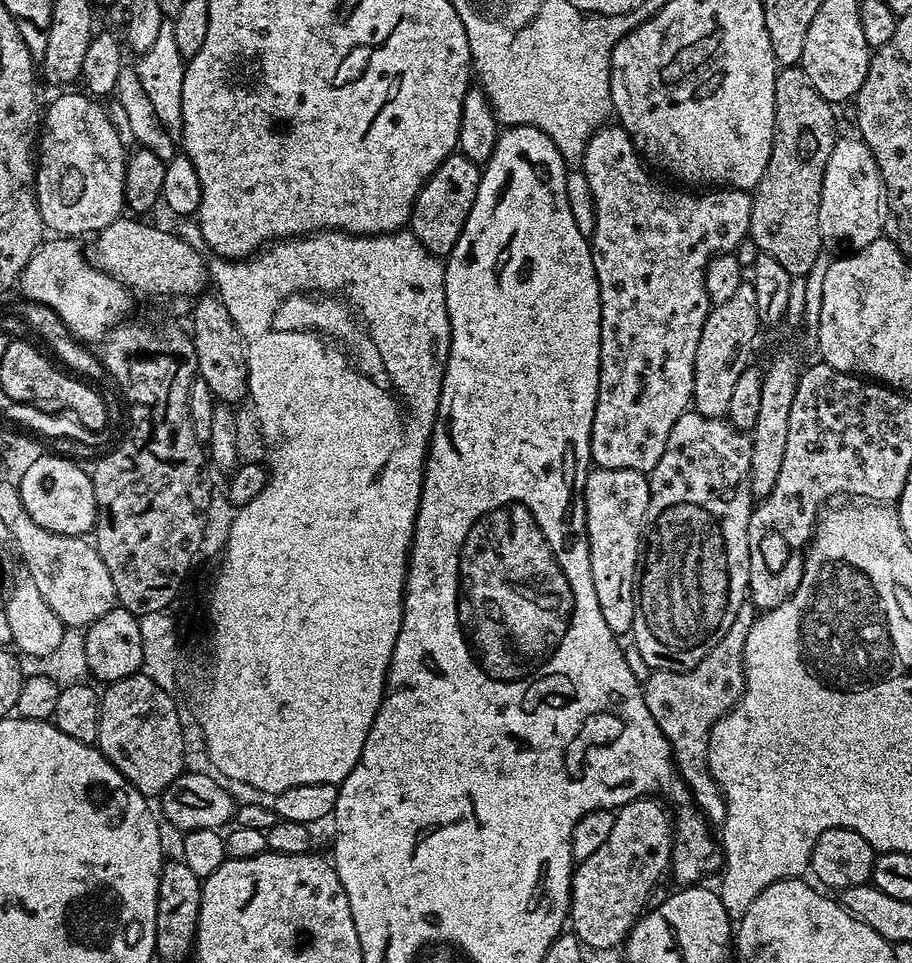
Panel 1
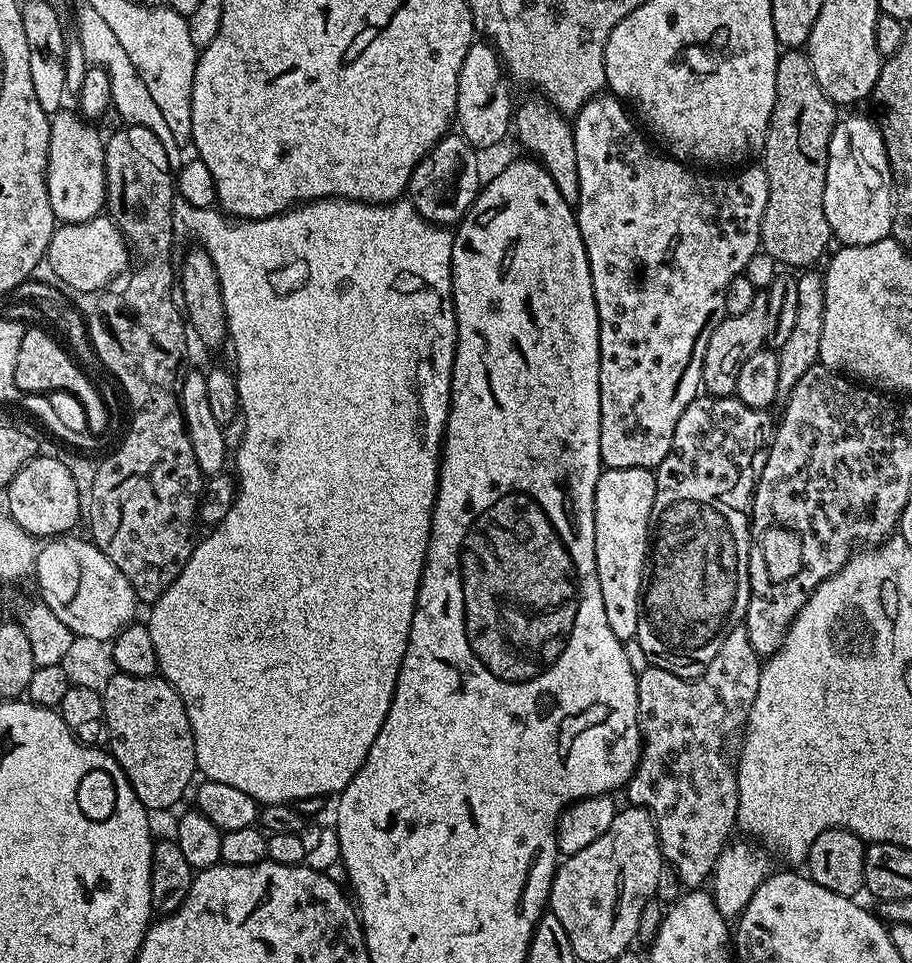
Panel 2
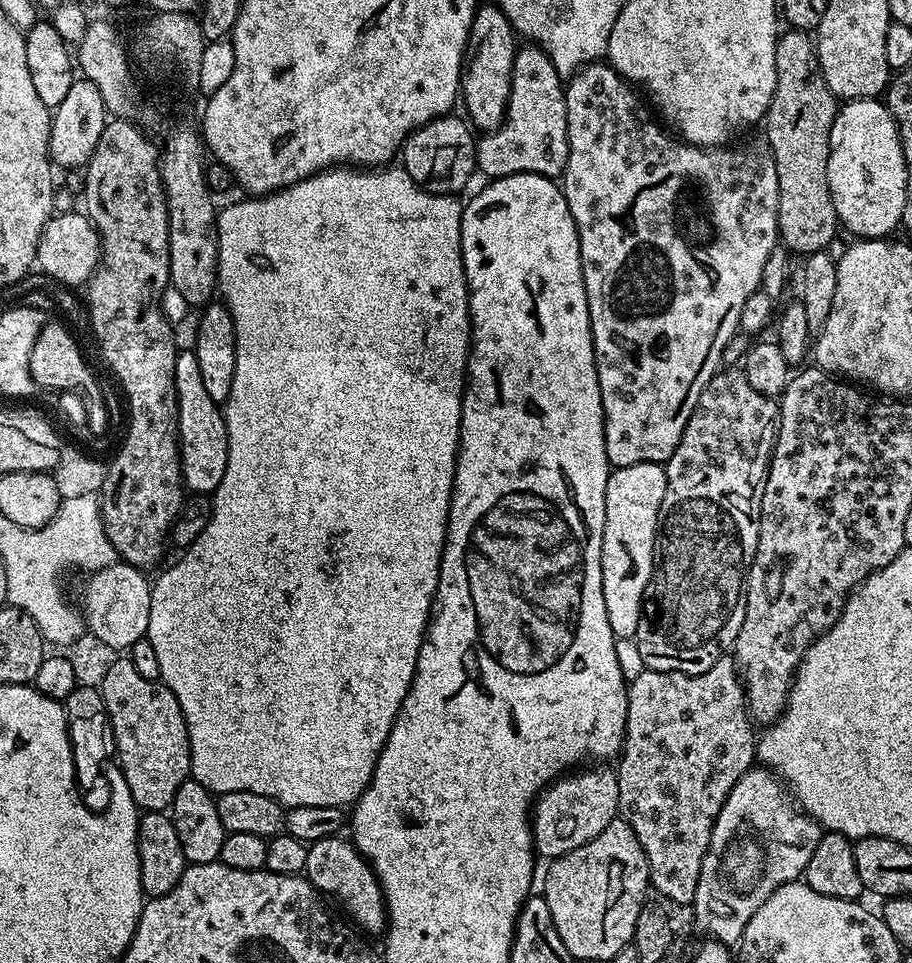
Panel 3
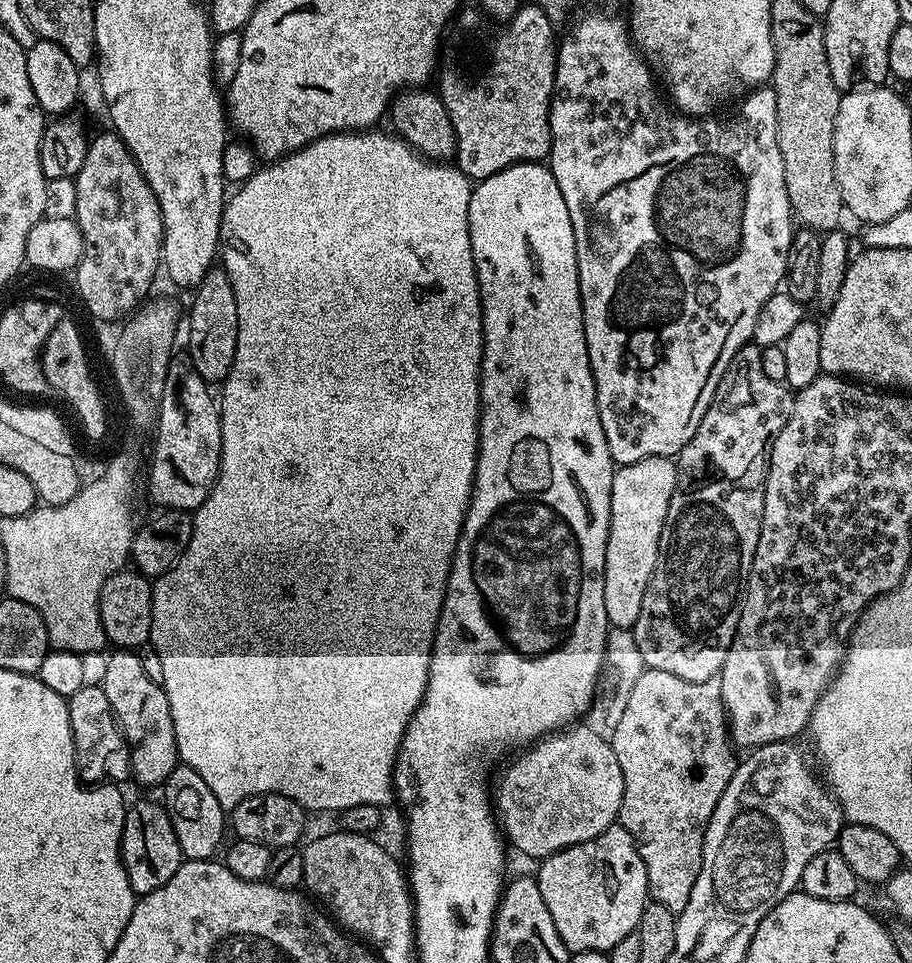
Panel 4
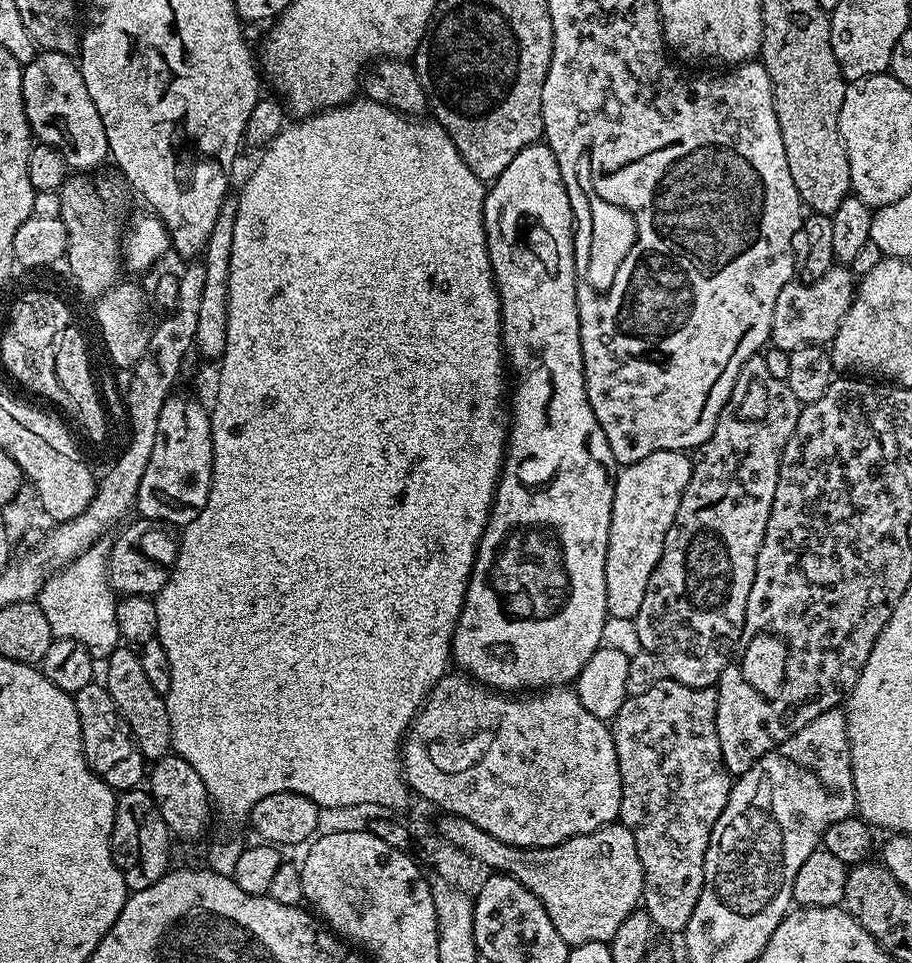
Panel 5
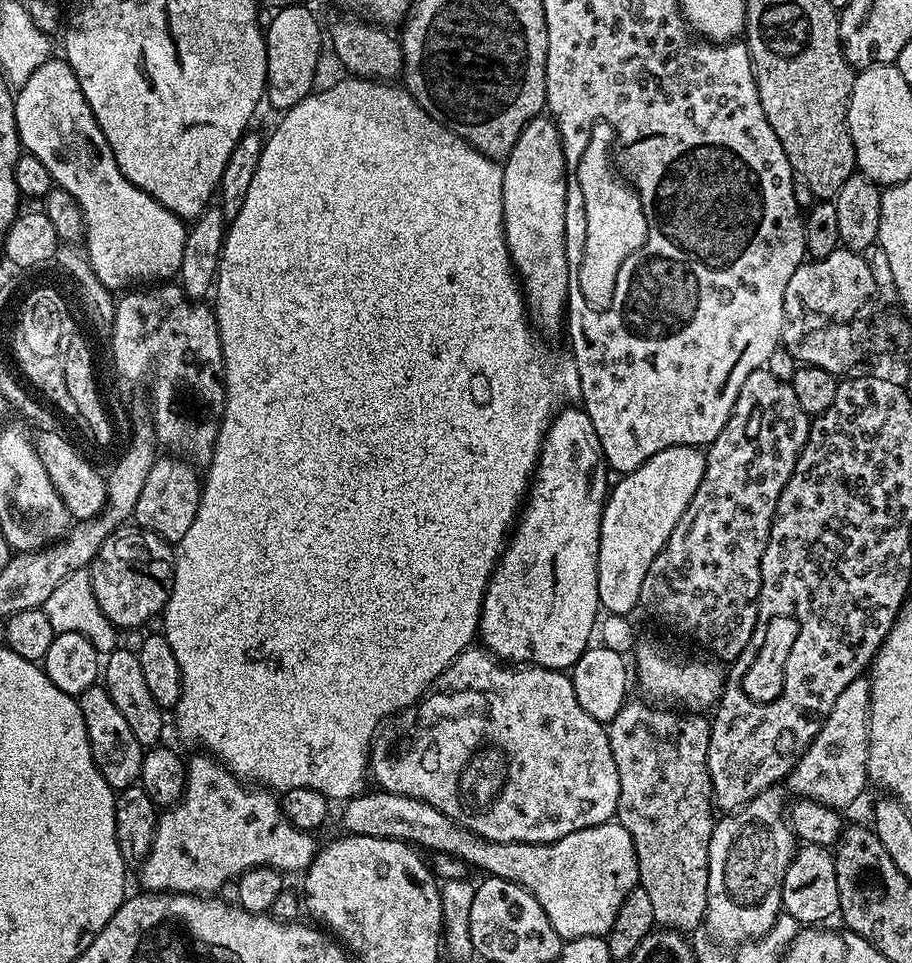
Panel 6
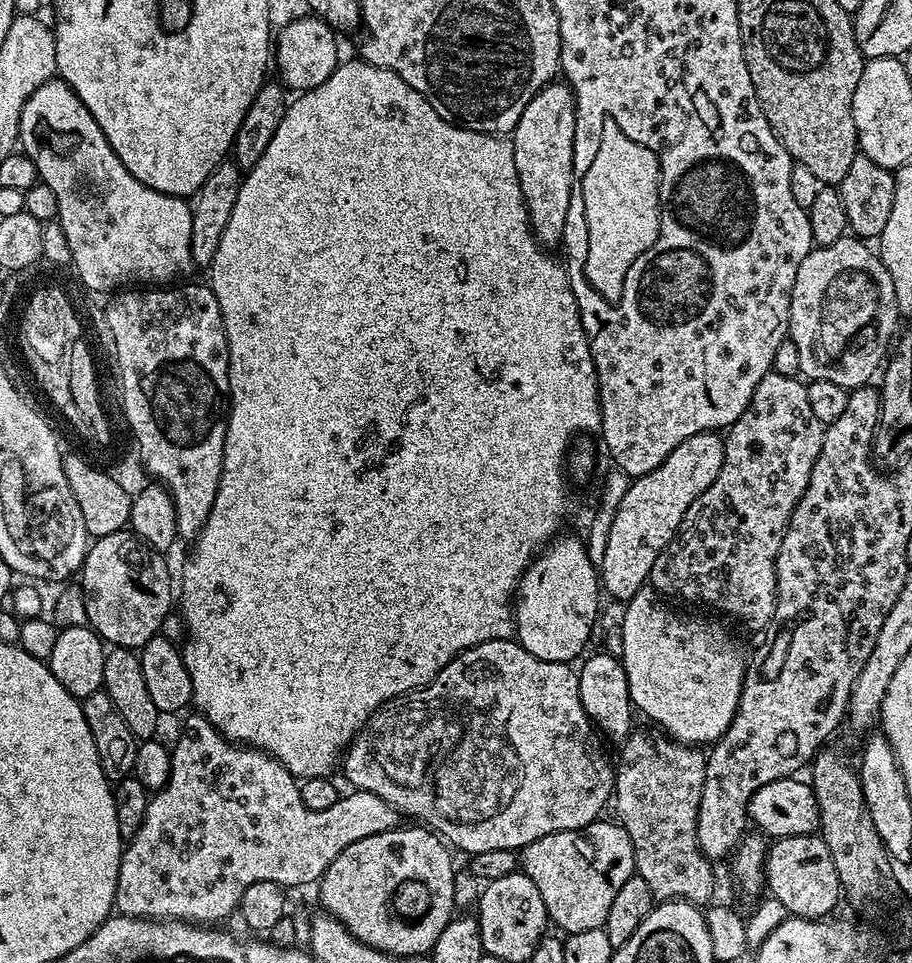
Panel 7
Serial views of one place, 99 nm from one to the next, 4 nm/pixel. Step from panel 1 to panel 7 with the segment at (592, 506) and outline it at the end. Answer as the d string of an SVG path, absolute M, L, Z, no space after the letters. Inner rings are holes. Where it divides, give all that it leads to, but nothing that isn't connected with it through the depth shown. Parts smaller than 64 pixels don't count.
M719 431L703 432L686 438L650 474L631 481L611 523L605 557L598 565L598 575L605 593L619 602L627 602L649 583L648 575L660 551L679 530L686 510L718 478L724 461L724 436Z

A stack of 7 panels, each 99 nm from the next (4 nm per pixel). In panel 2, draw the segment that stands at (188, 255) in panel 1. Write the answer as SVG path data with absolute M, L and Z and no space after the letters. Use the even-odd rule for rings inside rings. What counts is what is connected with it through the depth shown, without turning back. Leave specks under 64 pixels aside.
M101 214L90 221L77 224L61 223L50 238L46 264L52 267L53 274L57 276L55 279L65 289L73 293L96 292L127 270L128 256L130 257L128 242L119 226L112 221L111 216Z

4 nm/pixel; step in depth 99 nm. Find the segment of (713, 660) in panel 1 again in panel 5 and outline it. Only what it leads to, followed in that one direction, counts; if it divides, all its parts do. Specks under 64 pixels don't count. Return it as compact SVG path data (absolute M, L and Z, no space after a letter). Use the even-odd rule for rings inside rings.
M671 678L656 680L649 688L641 690L637 696L629 695L615 719L611 721L612 741L614 750L618 754L618 766L620 767L620 777L622 778L622 802L620 803L619 823L634 834L636 845L638 846L638 858L642 862L644 871L644 894L642 897L642 908L648 912L653 925L664 932L683 933L684 928L690 922L690 914L694 914L694 906L698 906L698 894L702 894L704 885L704 863L706 862L706 850L710 842L710 834L714 830L714 822L722 814L722 810L728 801L728 795L734 783L733 777L724 765L722 750L718 742L718 730L716 729L716 688L691 688L682 682Z

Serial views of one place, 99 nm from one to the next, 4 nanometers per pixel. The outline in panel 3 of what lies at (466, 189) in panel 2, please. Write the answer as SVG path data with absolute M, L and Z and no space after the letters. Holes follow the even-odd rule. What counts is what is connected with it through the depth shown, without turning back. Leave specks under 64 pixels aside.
M456 114L439 116L434 118L423 128L418 128L404 140L402 149L402 166L414 182L418 182L420 188L425 188L428 192L433 192L439 196L456 196L472 180L472 172L477 171L476 167L476 140L474 139L473 129L470 127L467 119L459 120Z

